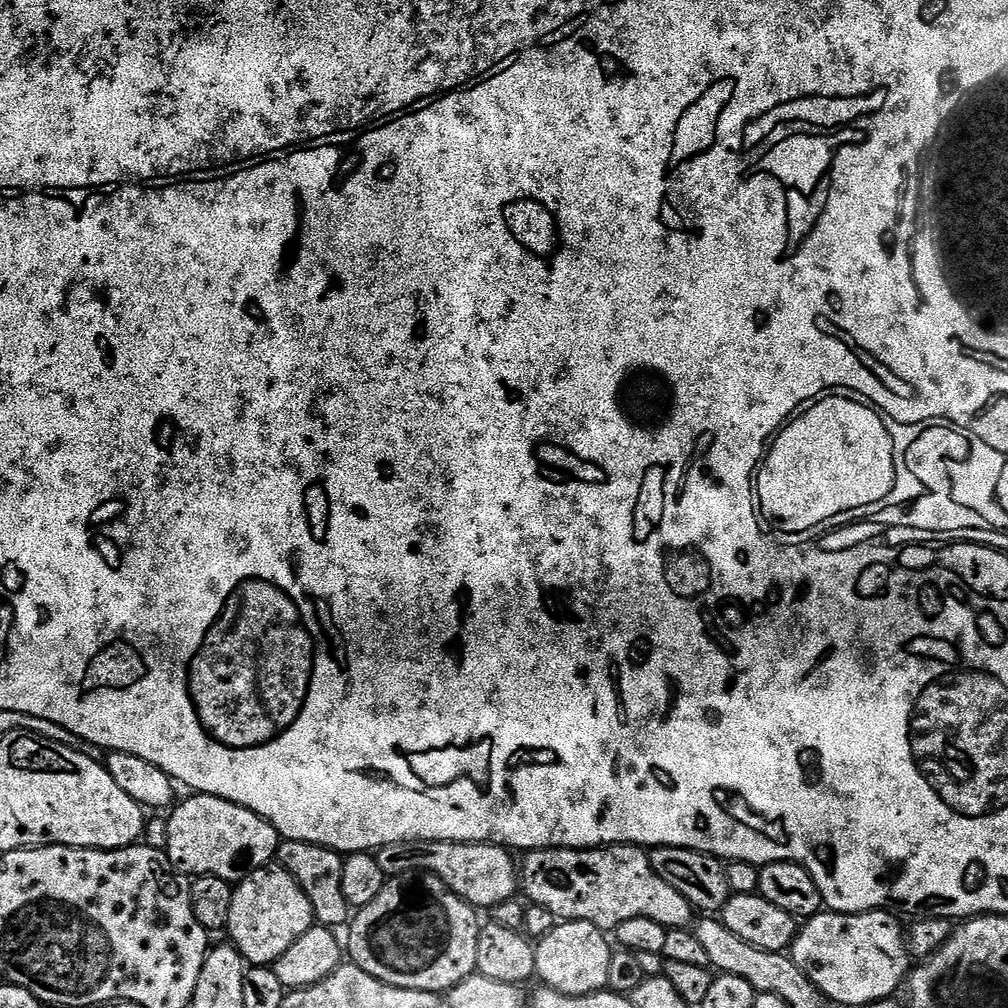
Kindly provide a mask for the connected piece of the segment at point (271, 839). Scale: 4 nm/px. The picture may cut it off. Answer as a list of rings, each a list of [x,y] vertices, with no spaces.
[[[189,795],[189,800],[181,799],[171,809],[172,817],[168,820],[168,861],[176,867],[177,872],[189,877],[217,876],[223,880],[239,882],[254,870],[267,868],[276,860],[276,852],[280,848],[281,836],[274,830],[269,820],[246,810],[229,800],[217,796]]]

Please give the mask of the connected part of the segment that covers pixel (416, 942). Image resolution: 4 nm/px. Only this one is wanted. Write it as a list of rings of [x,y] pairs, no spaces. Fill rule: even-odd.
[[[409,870],[387,877],[382,894],[378,894],[370,906],[359,909],[351,917],[346,928],[346,952],[351,963],[390,986],[444,994],[476,972],[478,934],[482,927],[482,920],[476,916],[479,916],[477,909],[451,892],[442,878],[432,872]]]

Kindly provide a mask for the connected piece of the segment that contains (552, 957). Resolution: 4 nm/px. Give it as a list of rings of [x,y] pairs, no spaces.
[[[566,920],[557,923],[546,938],[542,938],[536,944],[536,976],[539,983],[546,988],[553,988],[555,992],[561,992],[567,996],[585,996],[602,992],[608,988],[608,979],[610,978],[610,958],[614,948],[606,937],[605,929],[594,926],[585,920]]]

